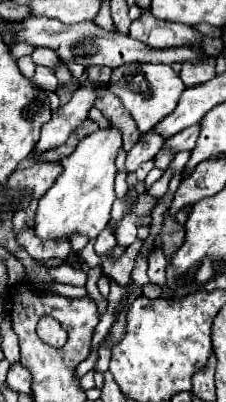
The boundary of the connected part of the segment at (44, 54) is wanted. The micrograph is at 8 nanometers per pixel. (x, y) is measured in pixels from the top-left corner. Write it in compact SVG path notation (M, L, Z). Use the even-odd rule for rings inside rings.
M34 49L32 51L32 61L36 63L36 65L46 65L46 67L52 67L52 63L56 63L56 53L52 53L50 49Z

